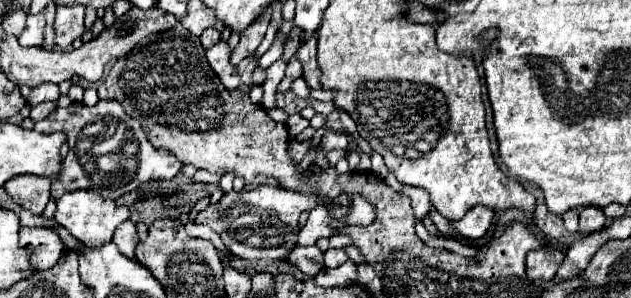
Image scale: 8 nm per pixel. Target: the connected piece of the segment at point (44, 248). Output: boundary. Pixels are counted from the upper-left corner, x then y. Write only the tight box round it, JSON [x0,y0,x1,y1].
[20,227,66,269]

